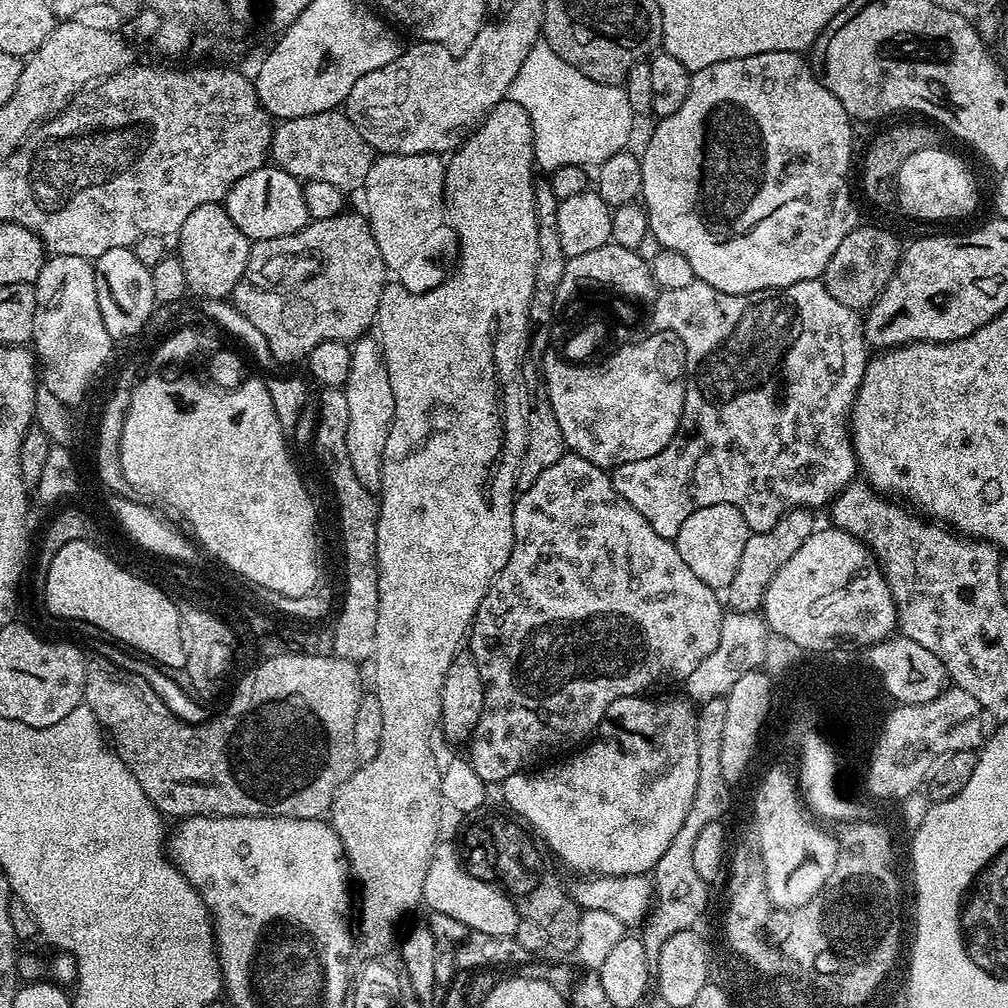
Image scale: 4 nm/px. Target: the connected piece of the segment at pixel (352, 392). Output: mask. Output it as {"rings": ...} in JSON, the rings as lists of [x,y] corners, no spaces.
{"rings":[[[353,353],[351,372],[344,385],[348,398],[348,405],[351,408],[351,424],[355,429],[352,434],[352,465],[359,481],[367,489],[373,492],[379,491],[383,481],[383,469],[381,461],[378,462],[378,454],[364,443],[364,434],[359,430],[360,426],[372,426],[380,436],[387,437],[395,423],[397,404],[394,400],[392,380],[388,376],[388,365],[383,355]]]}

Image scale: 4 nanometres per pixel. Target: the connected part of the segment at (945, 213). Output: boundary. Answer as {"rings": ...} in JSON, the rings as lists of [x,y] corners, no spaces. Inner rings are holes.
{"rings":[[[944,146],[923,148],[910,154],[910,158],[906,158],[895,173],[895,178],[901,206],[920,220],[952,220],[955,216],[968,216],[980,200],[976,180],[967,162],[947,152]]]}

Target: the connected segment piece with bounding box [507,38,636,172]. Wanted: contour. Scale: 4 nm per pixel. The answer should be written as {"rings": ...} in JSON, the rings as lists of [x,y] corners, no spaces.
{"rings":[[[540,38],[530,50],[520,72],[516,74],[507,97],[526,109],[533,126],[535,165],[551,172],[560,166],[598,166],[614,154],[625,151],[634,130],[636,113],[623,85],[600,83],[589,78],[580,68],[558,57],[552,46]]]}

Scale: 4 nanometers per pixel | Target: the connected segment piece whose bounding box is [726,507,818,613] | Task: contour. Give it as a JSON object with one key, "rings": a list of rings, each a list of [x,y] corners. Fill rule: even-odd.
{"rings":[[[791,509],[779,520],[776,527],[770,531],[753,533],[747,540],[743,551],[742,562],[734,582],[726,590],[726,604],[729,609],[739,613],[753,613],[763,605],[765,586],[773,580],[778,572],[802,548],[802,544],[817,531],[816,515],[811,509]],[[728,596],[728,600],[727,600]],[[732,607],[732,608],[731,608]]]}

